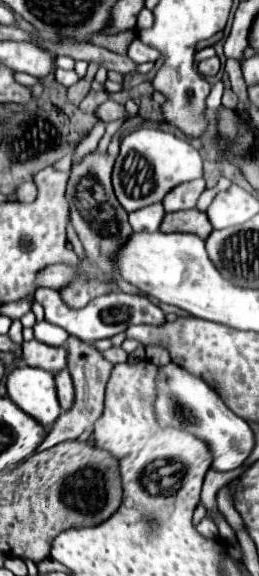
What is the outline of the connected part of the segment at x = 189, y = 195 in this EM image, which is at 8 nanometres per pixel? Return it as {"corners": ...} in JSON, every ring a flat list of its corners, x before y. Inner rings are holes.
{"corners":[[204,179,186,181,184,185,176,185,162,201,166,211,180,211,180,209,192,209,196,207,196,201,200,193,204,191]]}

